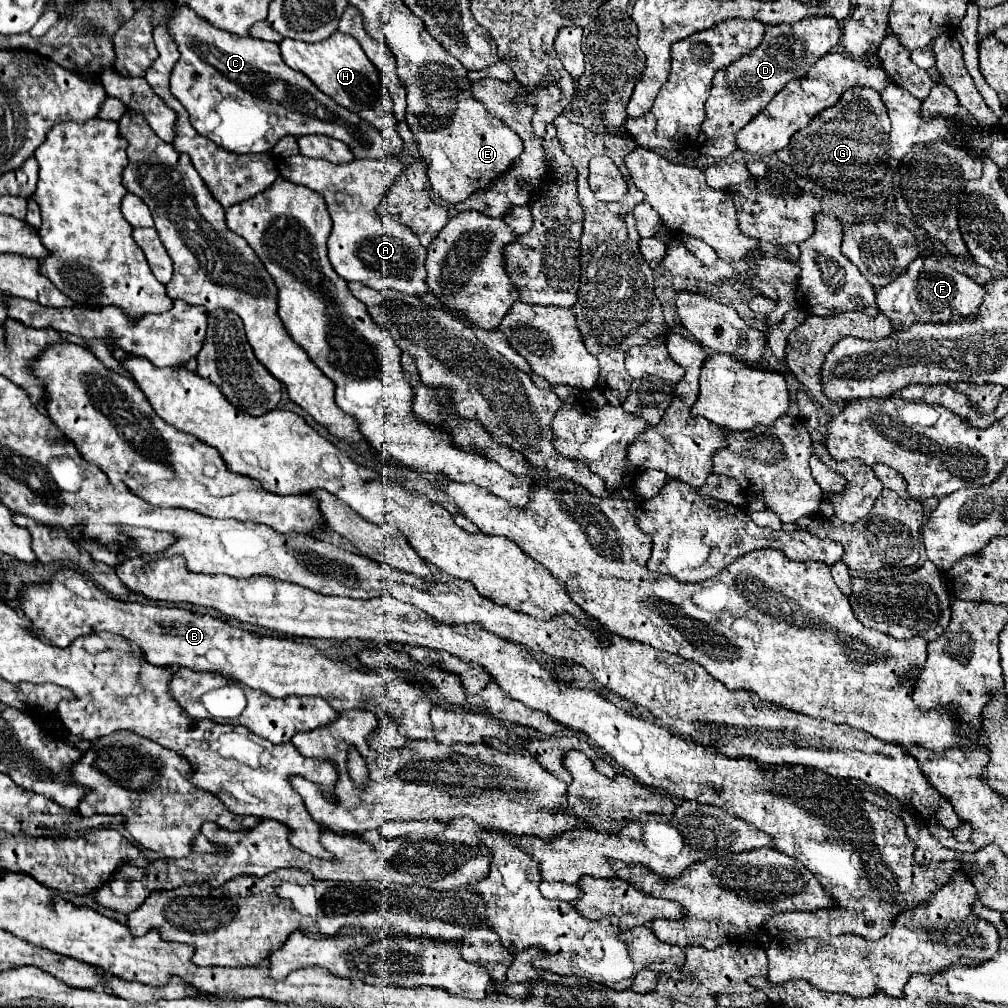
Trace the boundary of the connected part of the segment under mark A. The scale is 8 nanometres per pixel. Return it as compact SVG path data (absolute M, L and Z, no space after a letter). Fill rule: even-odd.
M297 154L283 158L279 162L279 170L285 180L323 194L333 220L327 240L329 260L343 280L363 282L379 292L397 290L409 296L423 296L431 292L425 270L427 248L421 246L411 228L397 222L393 216L379 216L379 206L387 190L403 172L403 162L399 158L365 158L349 164L333 164Z

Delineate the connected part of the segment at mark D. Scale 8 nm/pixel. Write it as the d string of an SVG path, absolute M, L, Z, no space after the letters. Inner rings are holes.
M817 16L797 24L767 26L763 42L751 54L743 54L739 60L715 74L711 96L705 102L707 116L695 142L701 156L727 158L733 154L739 148L737 132L747 126L771 102L771 98L785 88L789 80L805 76L821 56L839 44L839 40L839 22L829 16Z

